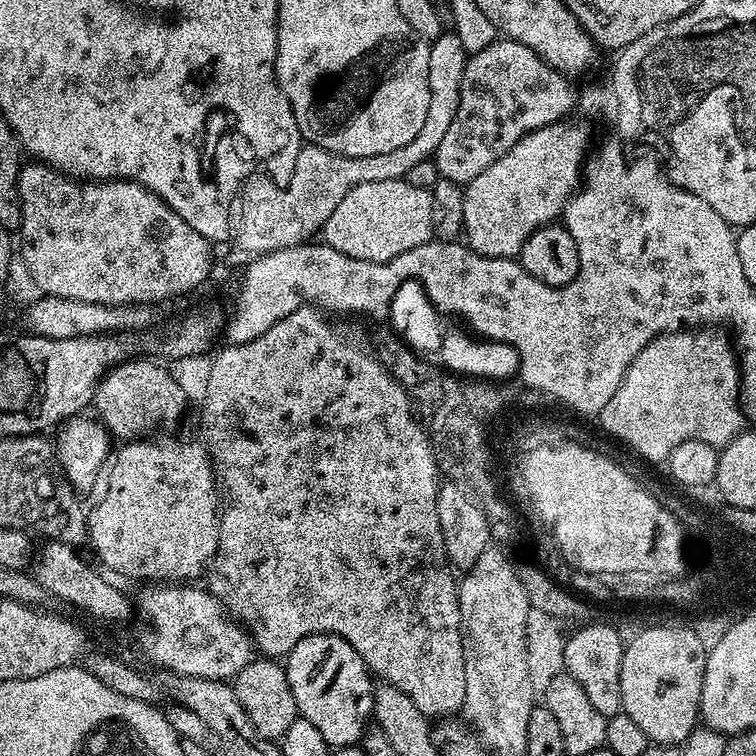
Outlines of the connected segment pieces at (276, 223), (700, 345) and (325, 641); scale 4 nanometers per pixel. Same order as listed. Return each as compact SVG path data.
M455 30L441 31L437 40L429 43L430 50L430 106L426 109L426 118L422 121L422 130L418 138L406 142L404 148L389 150L387 154L362 156L340 155L326 151L317 144L301 145L295 158L294 174L284 192L272 197L272 186L266 178L252 178L240 196L236 198L230 214L232 224L231 240L227 245L227 262L238 268L252 264L274 250L289 248L292 245L307 243L324 227L330 214L352 188L368 182L405 179L411 167L416 163L435 157L442 137L454 114L458 114L458 98L462 94L462 70L470 53L462 46Z
M681 330L653 338L626 370L622 386L614 390L614 398L600 411L598 423L614 441L634 450L640 458L667 457L672 448L687 440L701 440L717 450L735 440L746 428L744 409L740 406L740 366L733 341L720 332L723 331Z
M329 632L302 638L288 651L286 671L297 713L322 733L329 749L351 748L363 741L373 719L374 680L350 642Z

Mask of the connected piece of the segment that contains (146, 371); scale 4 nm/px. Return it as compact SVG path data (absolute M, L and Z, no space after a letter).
M133 358L111 368L100 380L94 397L94 409L97 412L95 415L113 437L121 436L119 439L124 442L144 438L152 434L155 428L172 424L179 418L180 411L184 408L184 388L163 366L165 367L163 363L152 358Z

